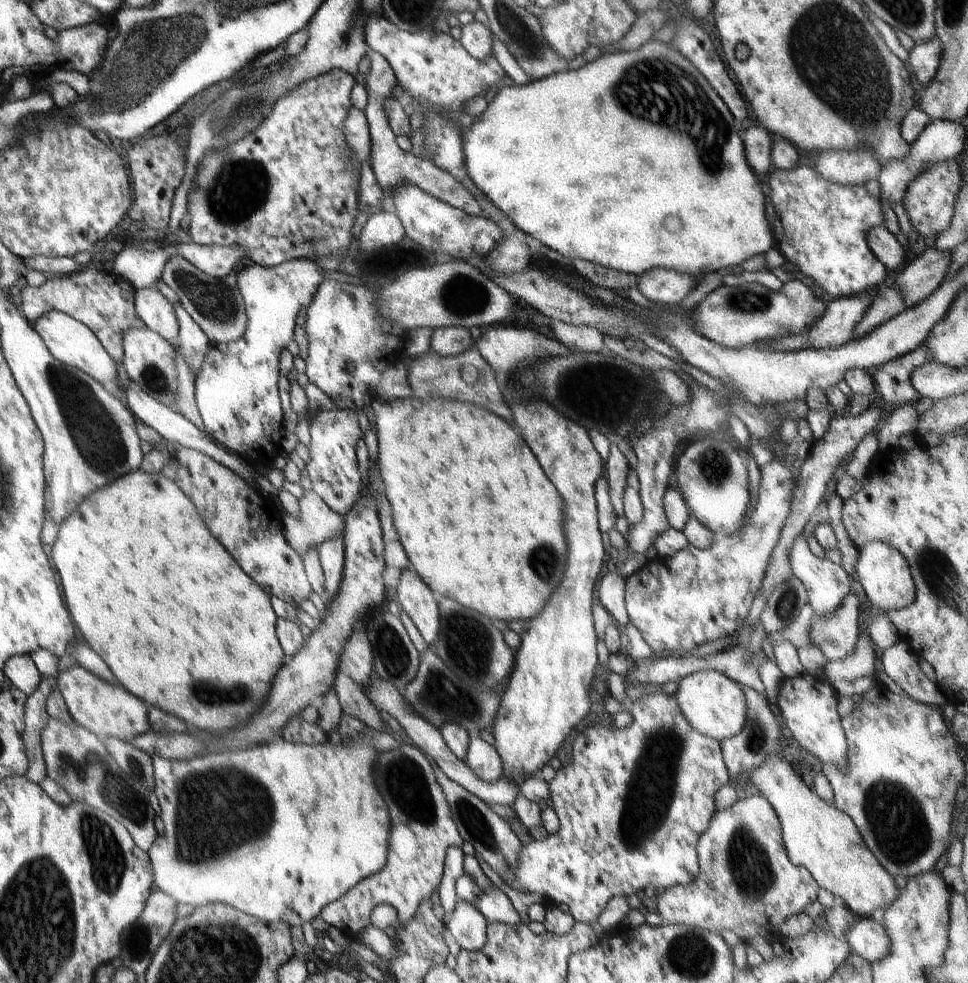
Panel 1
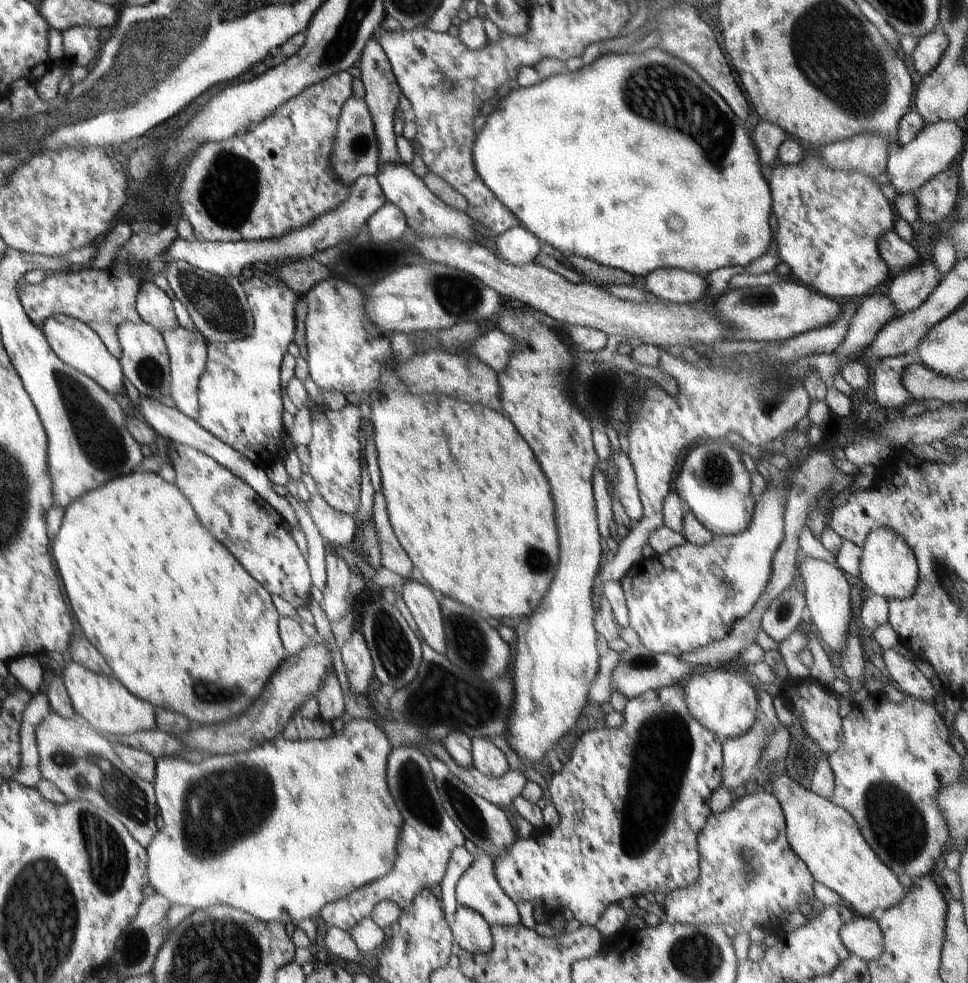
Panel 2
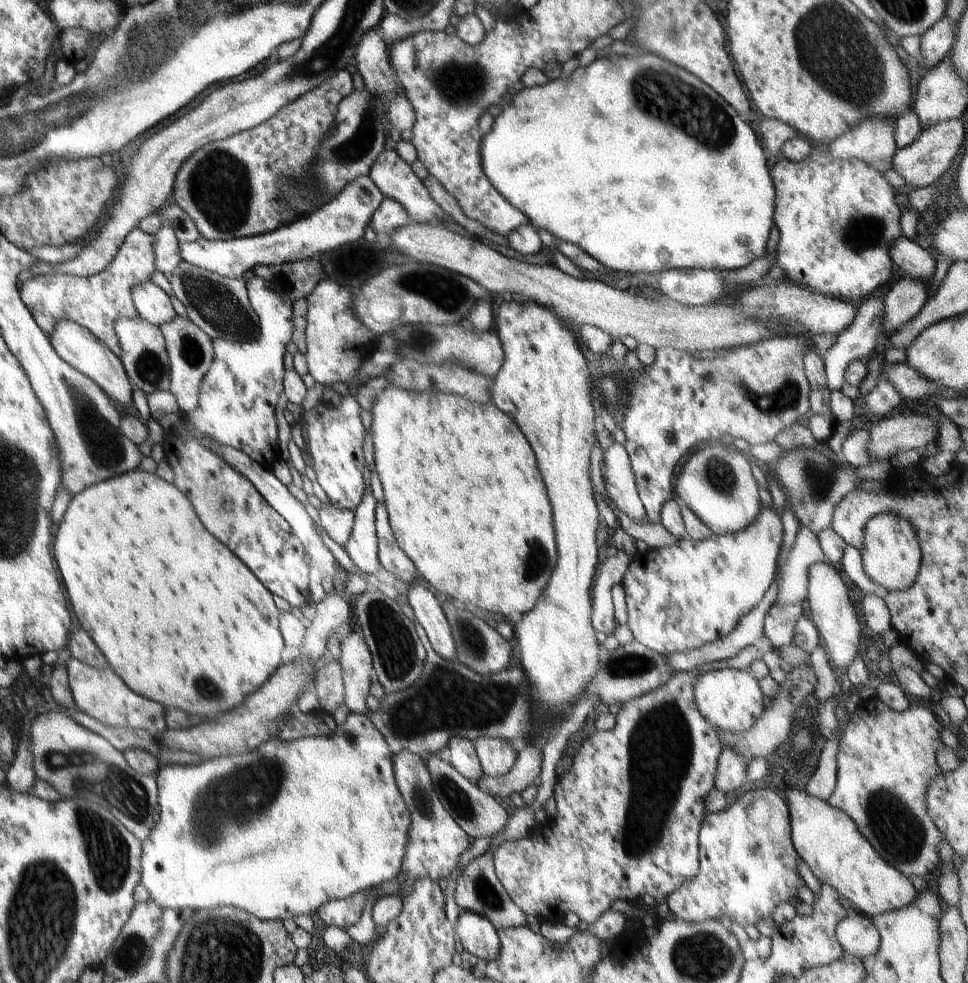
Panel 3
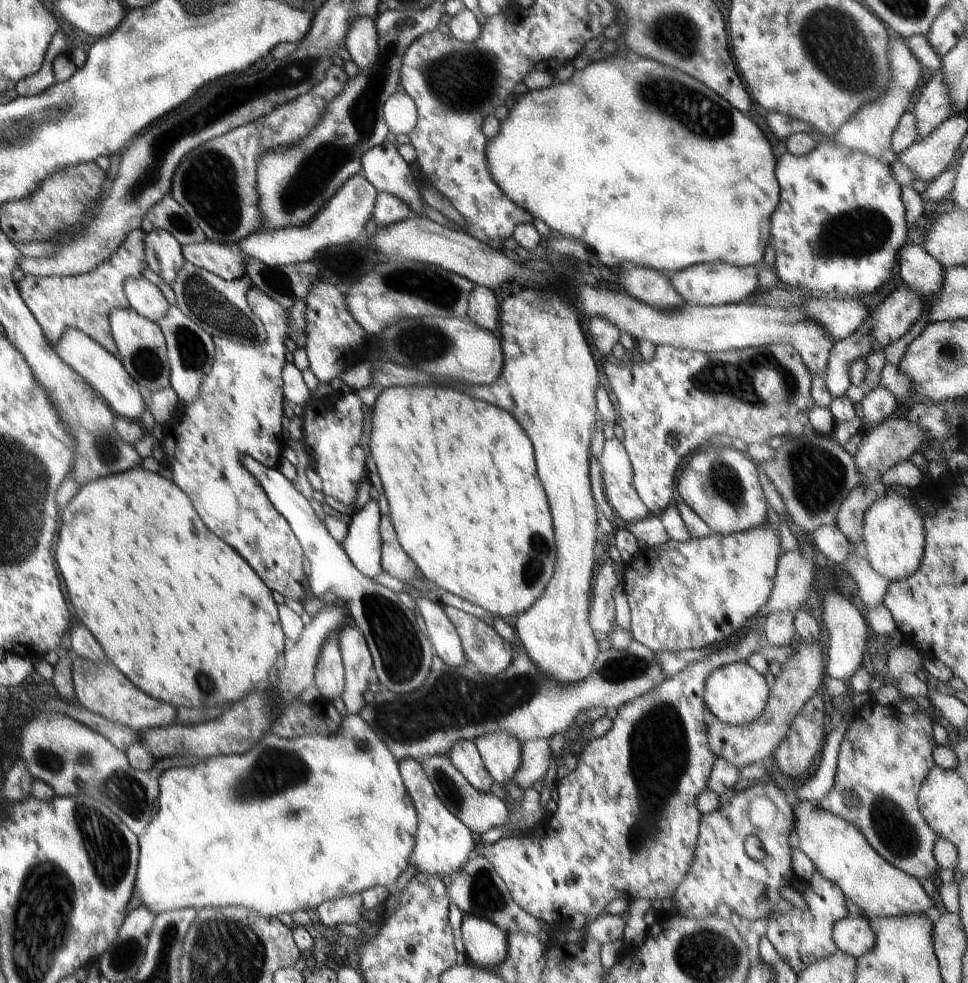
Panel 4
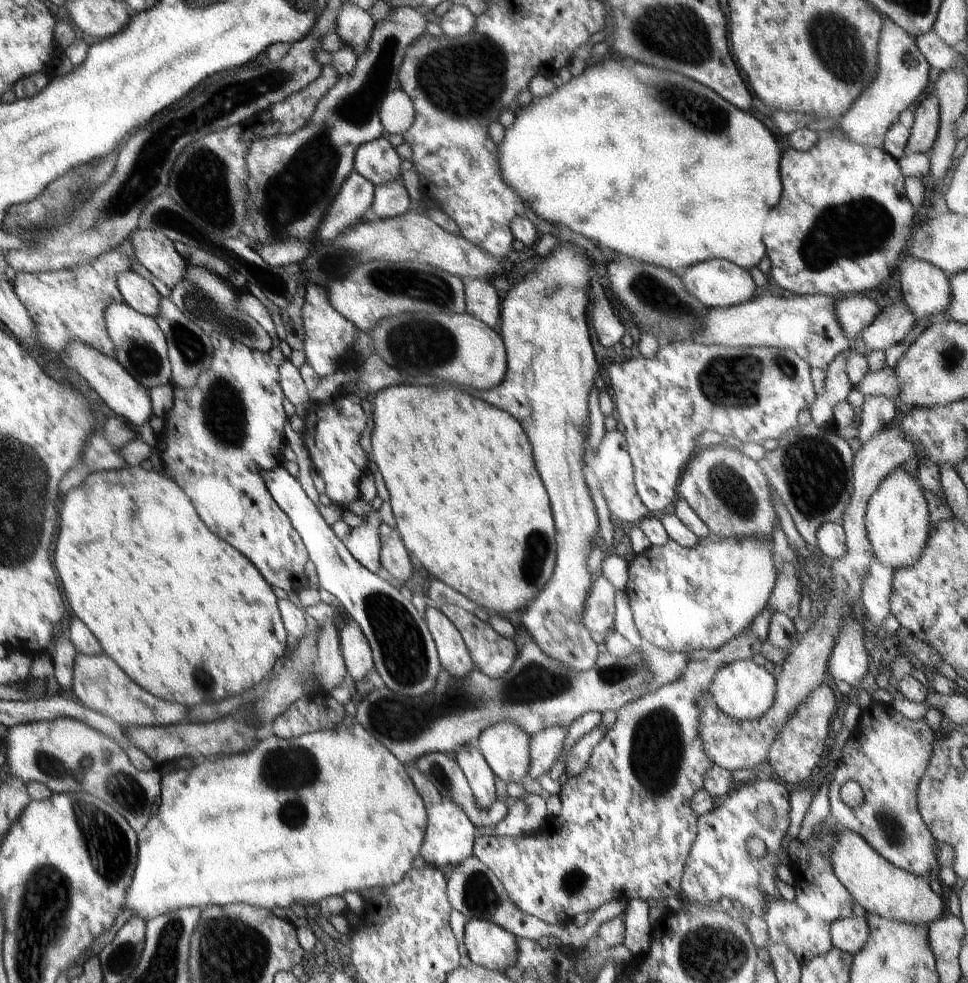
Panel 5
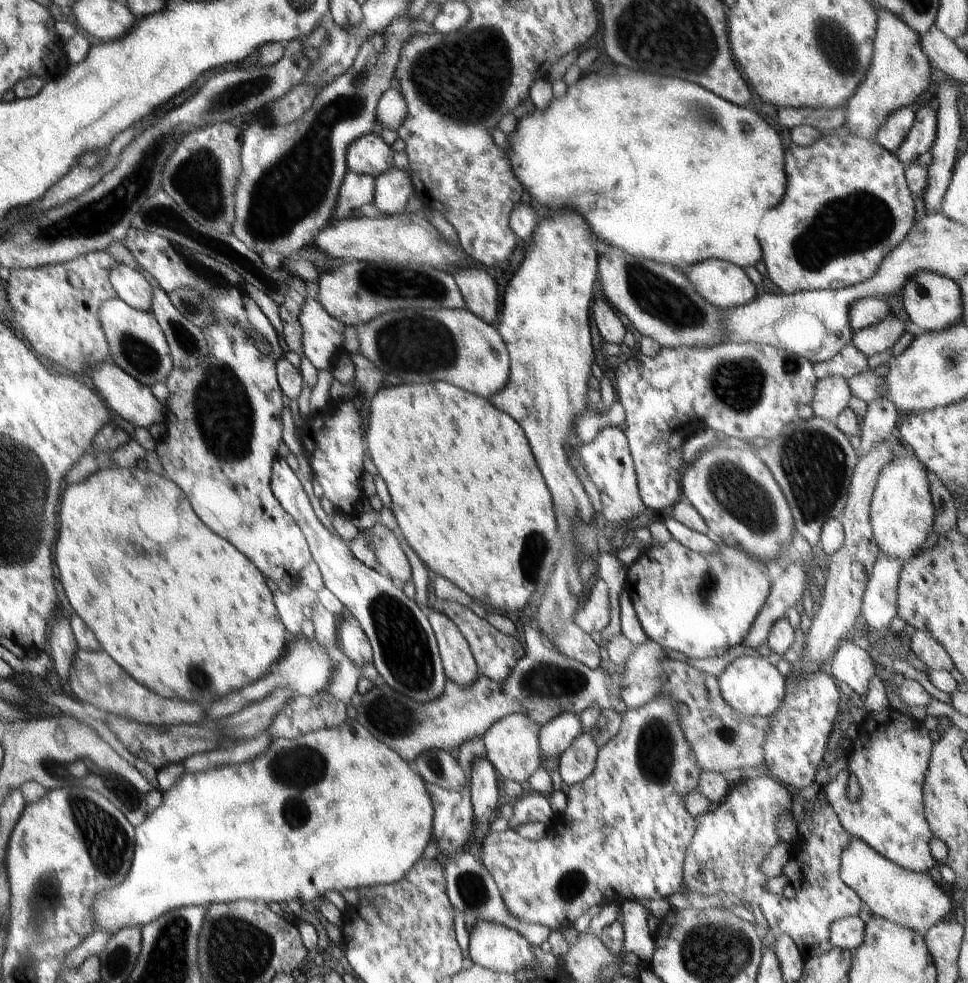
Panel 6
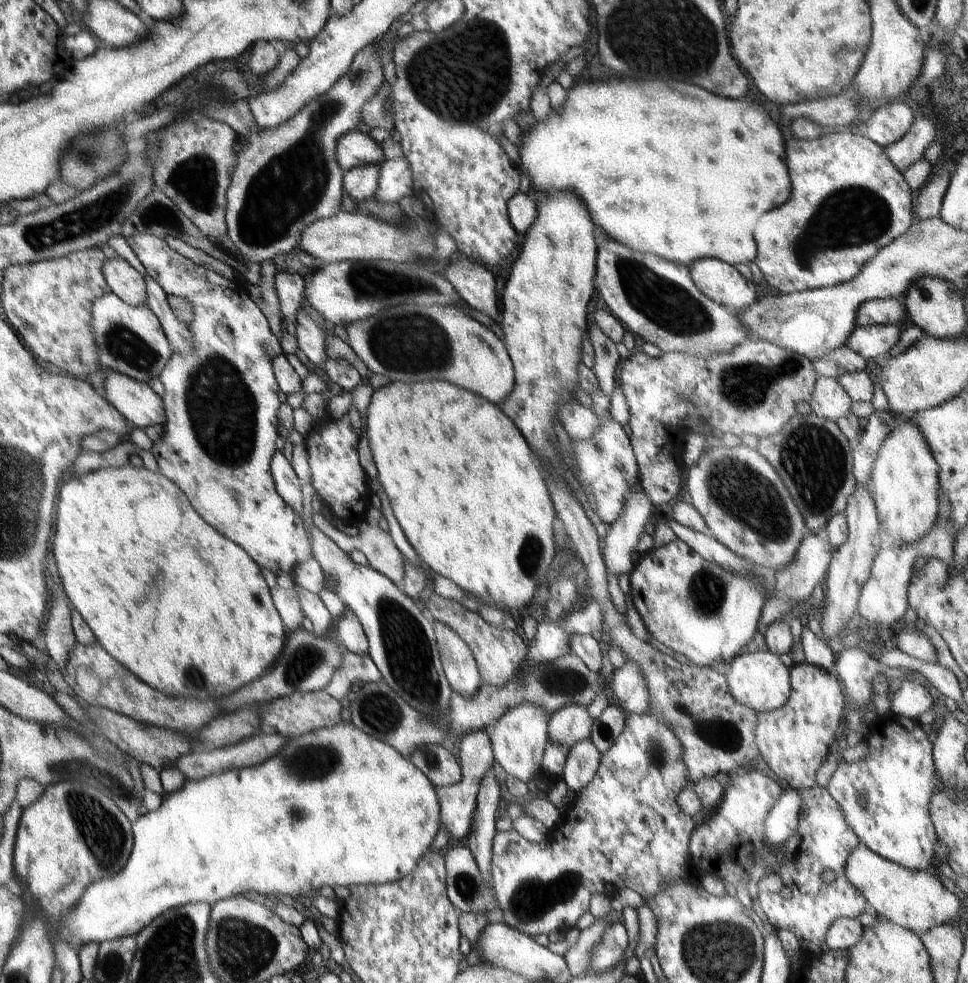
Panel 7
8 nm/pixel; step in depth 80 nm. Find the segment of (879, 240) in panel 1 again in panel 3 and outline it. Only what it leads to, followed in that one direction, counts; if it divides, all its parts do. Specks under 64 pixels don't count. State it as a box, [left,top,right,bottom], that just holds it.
[889,235,935,284]

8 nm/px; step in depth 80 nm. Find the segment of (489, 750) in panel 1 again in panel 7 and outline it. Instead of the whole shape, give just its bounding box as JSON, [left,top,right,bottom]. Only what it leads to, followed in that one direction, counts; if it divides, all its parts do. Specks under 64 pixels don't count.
[489,702,550,783]

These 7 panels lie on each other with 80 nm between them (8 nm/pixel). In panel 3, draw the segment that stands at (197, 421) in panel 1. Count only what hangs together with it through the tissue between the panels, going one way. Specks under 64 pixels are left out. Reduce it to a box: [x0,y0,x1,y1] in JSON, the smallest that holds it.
[159,315,213,414]

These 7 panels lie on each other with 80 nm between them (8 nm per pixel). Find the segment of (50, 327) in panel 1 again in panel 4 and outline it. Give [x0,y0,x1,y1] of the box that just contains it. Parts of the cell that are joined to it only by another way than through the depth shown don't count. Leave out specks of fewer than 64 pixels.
[54,328,144,422]

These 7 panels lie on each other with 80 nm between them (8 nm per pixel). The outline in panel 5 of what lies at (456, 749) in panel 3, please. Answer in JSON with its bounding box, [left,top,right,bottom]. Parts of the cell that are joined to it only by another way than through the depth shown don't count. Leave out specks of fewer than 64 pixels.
[456,745,496,810]

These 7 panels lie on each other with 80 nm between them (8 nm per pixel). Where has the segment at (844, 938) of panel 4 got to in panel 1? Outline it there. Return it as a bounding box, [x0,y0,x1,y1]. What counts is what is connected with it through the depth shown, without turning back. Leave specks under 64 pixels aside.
[846,917,890,964]

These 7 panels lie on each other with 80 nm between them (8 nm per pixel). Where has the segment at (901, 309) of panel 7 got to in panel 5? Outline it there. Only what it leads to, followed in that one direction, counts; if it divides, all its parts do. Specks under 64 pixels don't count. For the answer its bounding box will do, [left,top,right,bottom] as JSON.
[836,295,882,342]

